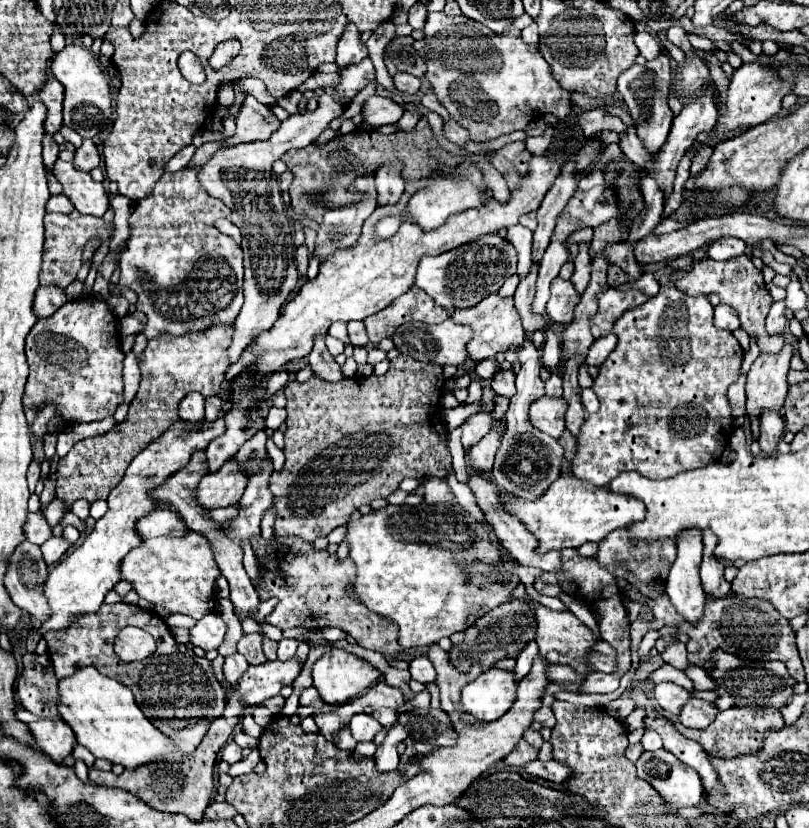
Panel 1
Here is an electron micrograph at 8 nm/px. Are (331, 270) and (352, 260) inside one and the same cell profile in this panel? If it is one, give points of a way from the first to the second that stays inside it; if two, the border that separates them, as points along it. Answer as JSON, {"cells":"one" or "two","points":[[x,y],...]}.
{"cells":"one","points":[[341,271]]}

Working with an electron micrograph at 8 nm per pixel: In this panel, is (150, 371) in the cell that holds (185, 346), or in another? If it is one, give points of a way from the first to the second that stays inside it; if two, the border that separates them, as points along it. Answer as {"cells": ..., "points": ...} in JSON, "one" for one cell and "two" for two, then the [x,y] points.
{"cells":"one","points":[[173,349]]}

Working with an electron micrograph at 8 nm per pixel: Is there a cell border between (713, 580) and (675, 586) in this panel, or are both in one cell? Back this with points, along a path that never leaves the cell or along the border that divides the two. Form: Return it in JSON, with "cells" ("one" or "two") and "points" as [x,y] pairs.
{"cells":"two","points":[[702,533],[704,550],[702,562],[700,565],[700,581],[702,584],[702,589],[705,591],[706,597]]}

